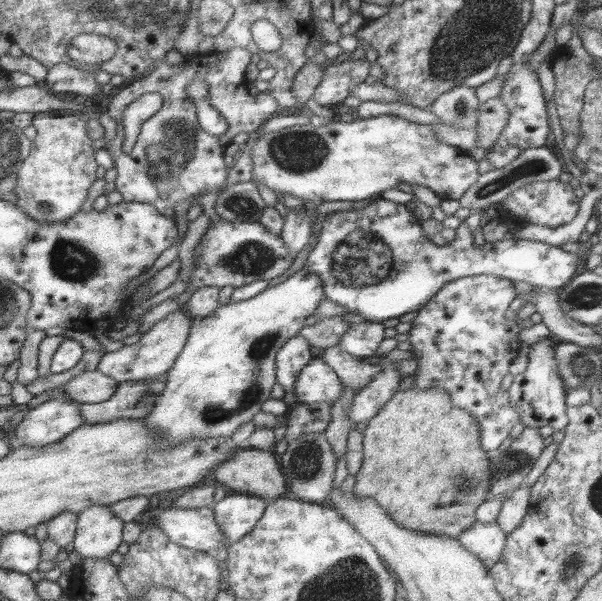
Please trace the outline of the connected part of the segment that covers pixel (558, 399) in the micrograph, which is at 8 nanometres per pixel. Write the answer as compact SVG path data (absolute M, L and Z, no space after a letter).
M551 334L544 340L529 345L528 366L523 373L514 376L512 386L508 389L511 395L511 405L521 417L520 423L525 426L545 427L549 425L554 431L565 429L569 423L566 403L565 382L560 376L559 367L555 359L557 339Z

